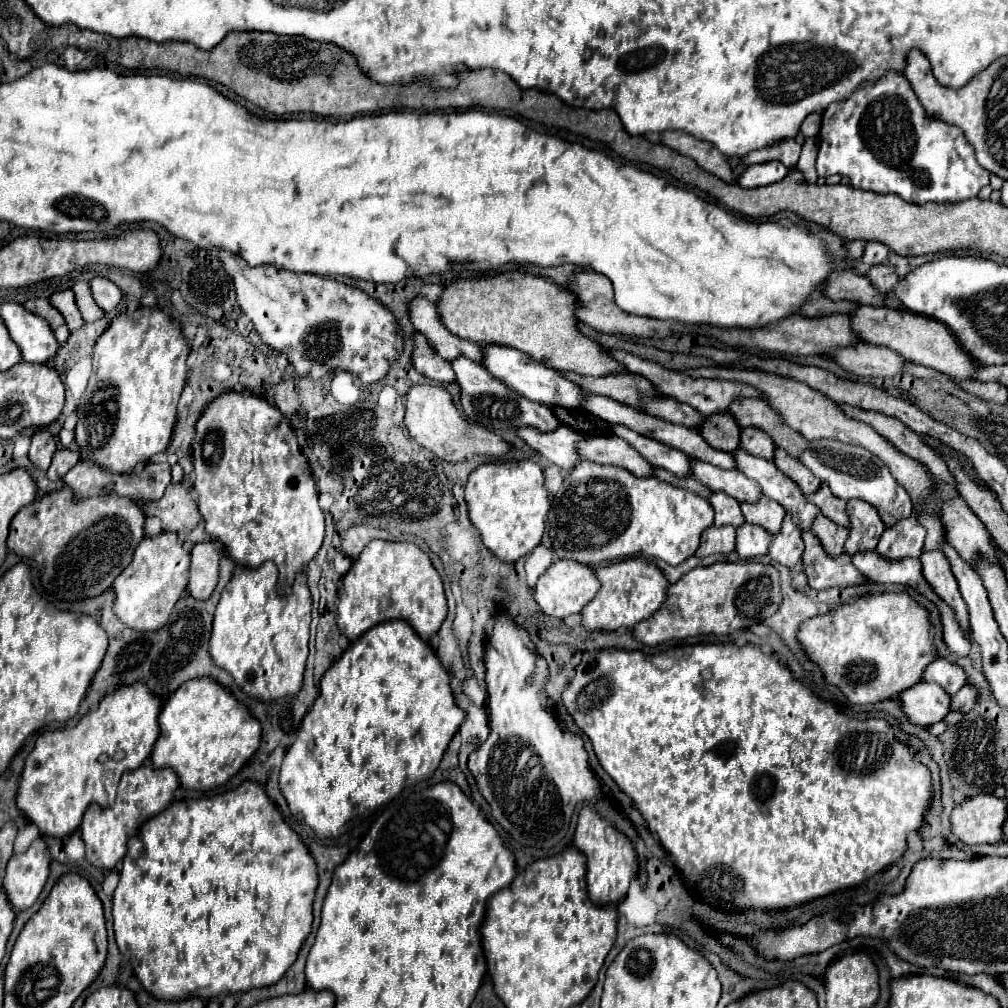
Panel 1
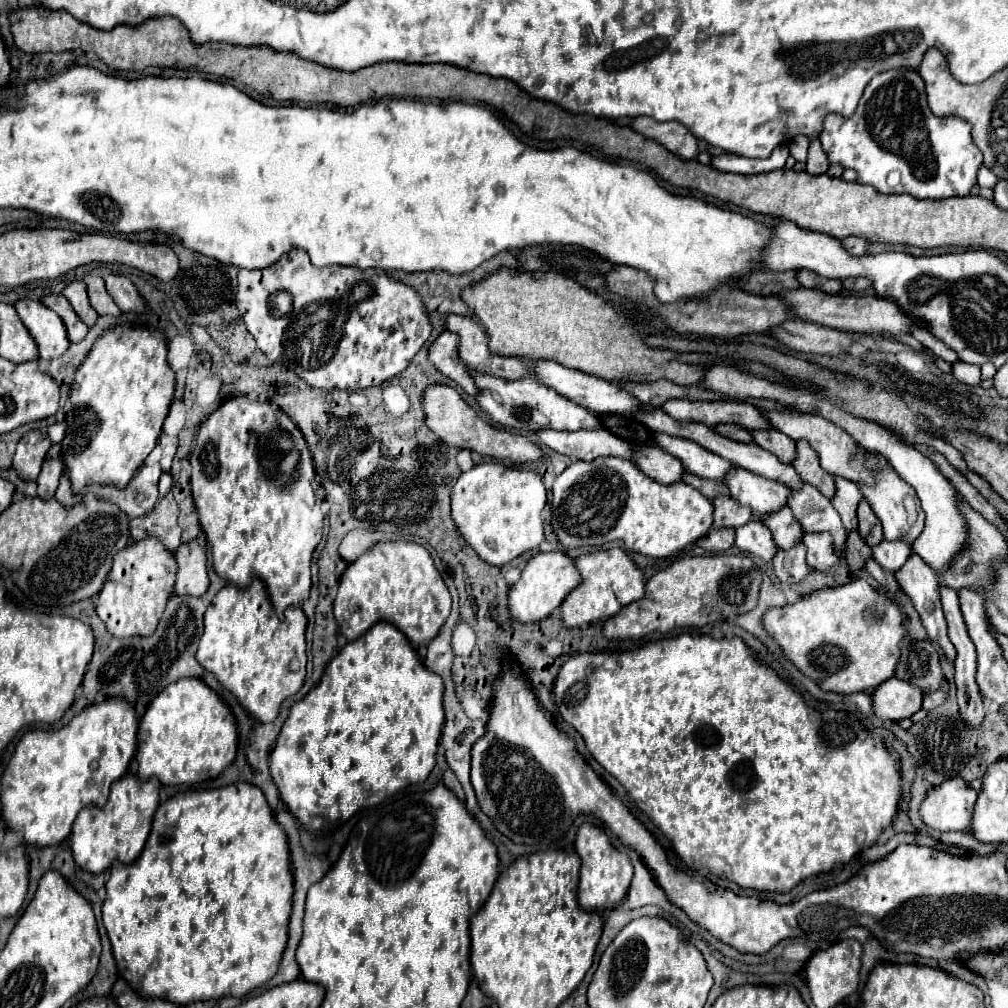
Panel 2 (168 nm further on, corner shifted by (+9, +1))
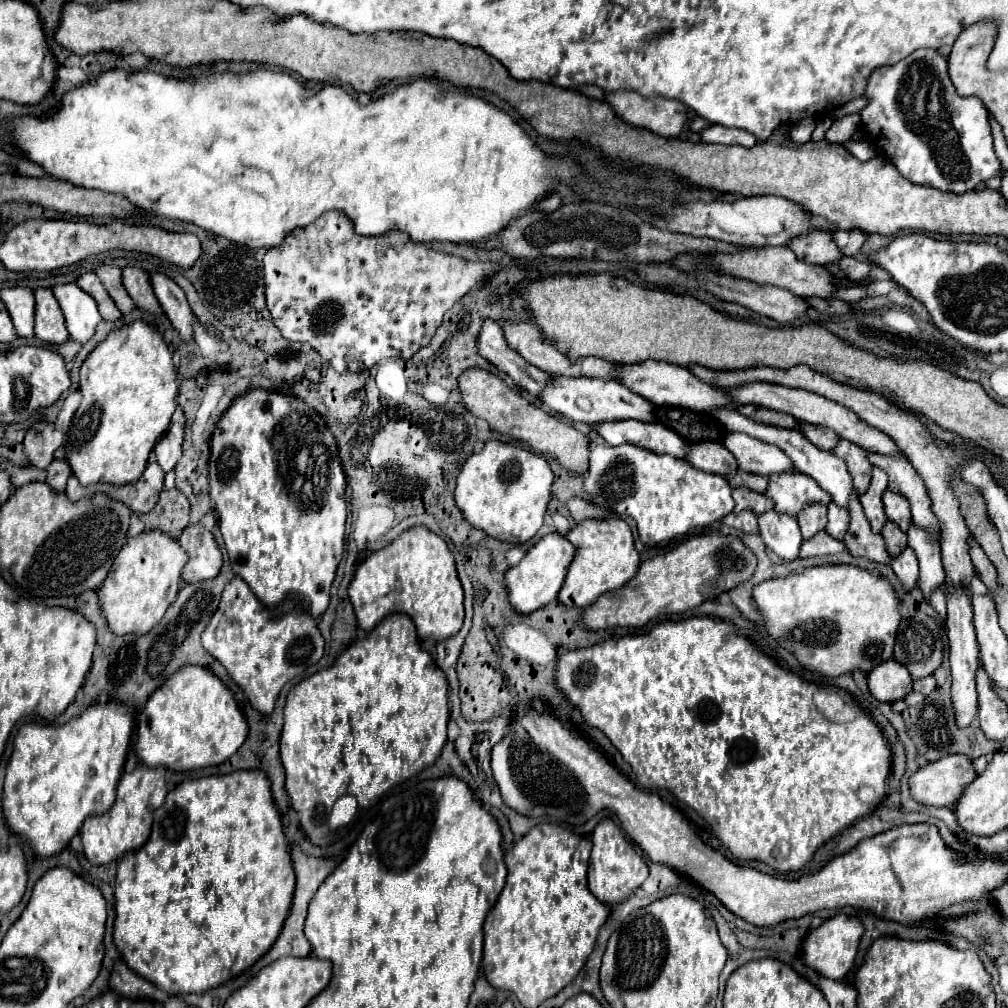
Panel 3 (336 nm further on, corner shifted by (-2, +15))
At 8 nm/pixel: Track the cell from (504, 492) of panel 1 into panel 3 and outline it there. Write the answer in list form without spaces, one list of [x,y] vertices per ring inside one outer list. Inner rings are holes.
[[[488,441],[482,451],[472,453],[458,475],[456,503],[464,517],[492,539],[506,543],[526,543],[542,527],[548,503],[552,499],[554,473],[548,461],[522,447]]]

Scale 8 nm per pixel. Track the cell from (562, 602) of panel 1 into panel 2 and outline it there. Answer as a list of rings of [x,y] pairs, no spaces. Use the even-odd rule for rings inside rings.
[[[539,551],[527,561],[519,581],[513,583],[509,589],[509,615],[519,623],[541,621],[561,605],[561,599],[565,599],[565,595],[573,587],[577,587],[579,581],[581,577],[577,575],[577,567],[569,555],[565,555],[563,551],[553,551],[553,553]]]

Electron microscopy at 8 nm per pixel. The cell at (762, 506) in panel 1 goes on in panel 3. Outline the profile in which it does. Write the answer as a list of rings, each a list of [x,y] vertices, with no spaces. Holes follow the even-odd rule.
[[[806,505],[798,515],[798,525],[804,539],[814,537],[826,527],[826,507],[824,505]]]

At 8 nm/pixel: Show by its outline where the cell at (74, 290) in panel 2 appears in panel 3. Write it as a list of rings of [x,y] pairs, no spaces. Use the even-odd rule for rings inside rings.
[[[100,265],[98,269],[94,269],[96,277],[102,281],[102,285],[106,287],[108,295],[116,301],[116,307],[122,313],[130,313],[134,309],[134,301],[128,297],[126,289],[122,287],[122,275],[118,267],[110,267],[110,265]]]

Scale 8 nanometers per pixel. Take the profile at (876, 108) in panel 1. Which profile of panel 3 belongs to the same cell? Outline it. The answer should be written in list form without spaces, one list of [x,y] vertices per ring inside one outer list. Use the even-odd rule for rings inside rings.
[[[916,49],[896,65],[872,71],[864,91],[866,107],[858,111],[870,143],[892,161],[892,165],[912,183],[926,183],[940,191],[966,193],[1000,173],[1000,161],[992,149],[990,115],[978,97],[960,97],[948,77],[946,59],[936,49]]]

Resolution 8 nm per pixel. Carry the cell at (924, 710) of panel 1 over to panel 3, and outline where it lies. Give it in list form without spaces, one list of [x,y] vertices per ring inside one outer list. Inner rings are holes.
[[[890,659],[868,673],[868,687],[874,699],[894,703],[912,691],[912,677],[904,665]]]

